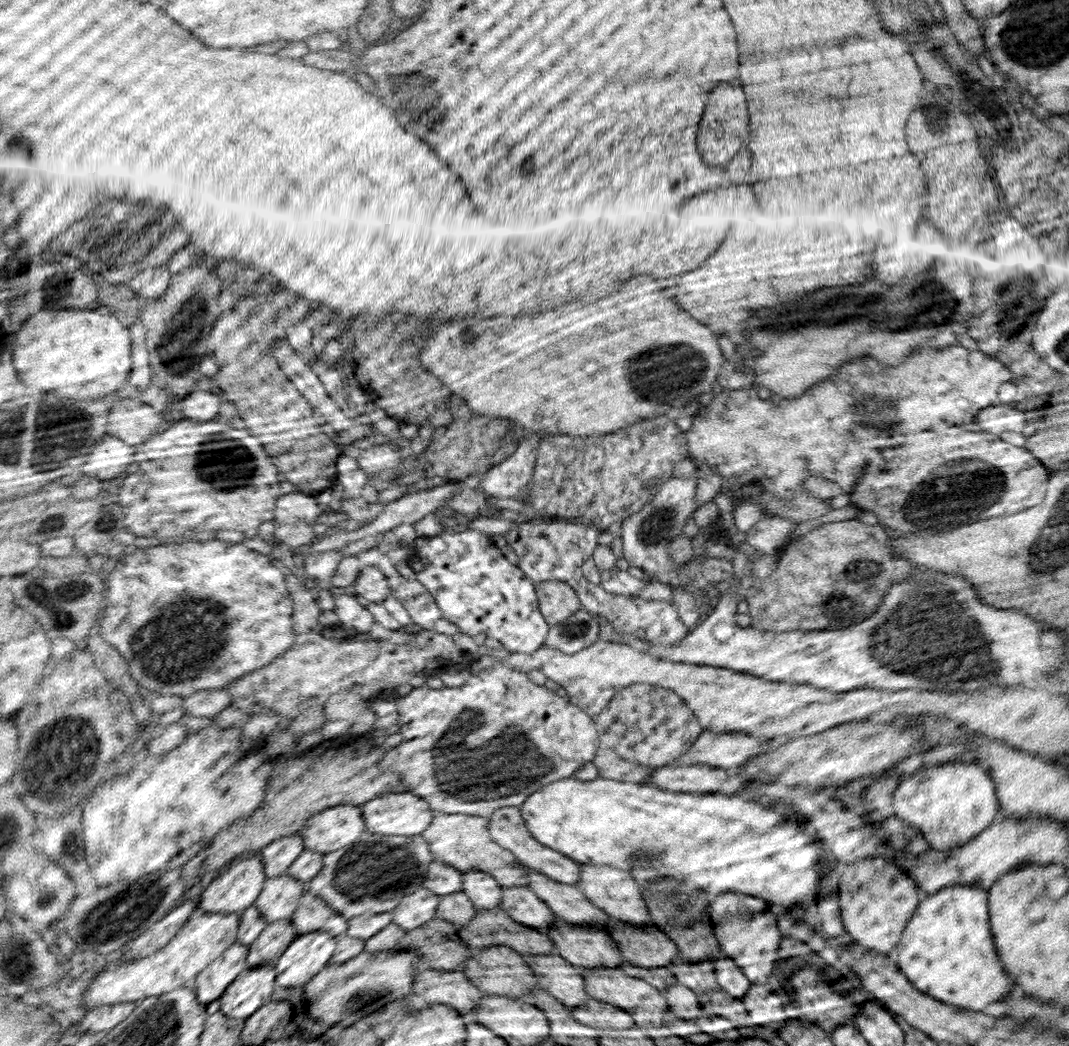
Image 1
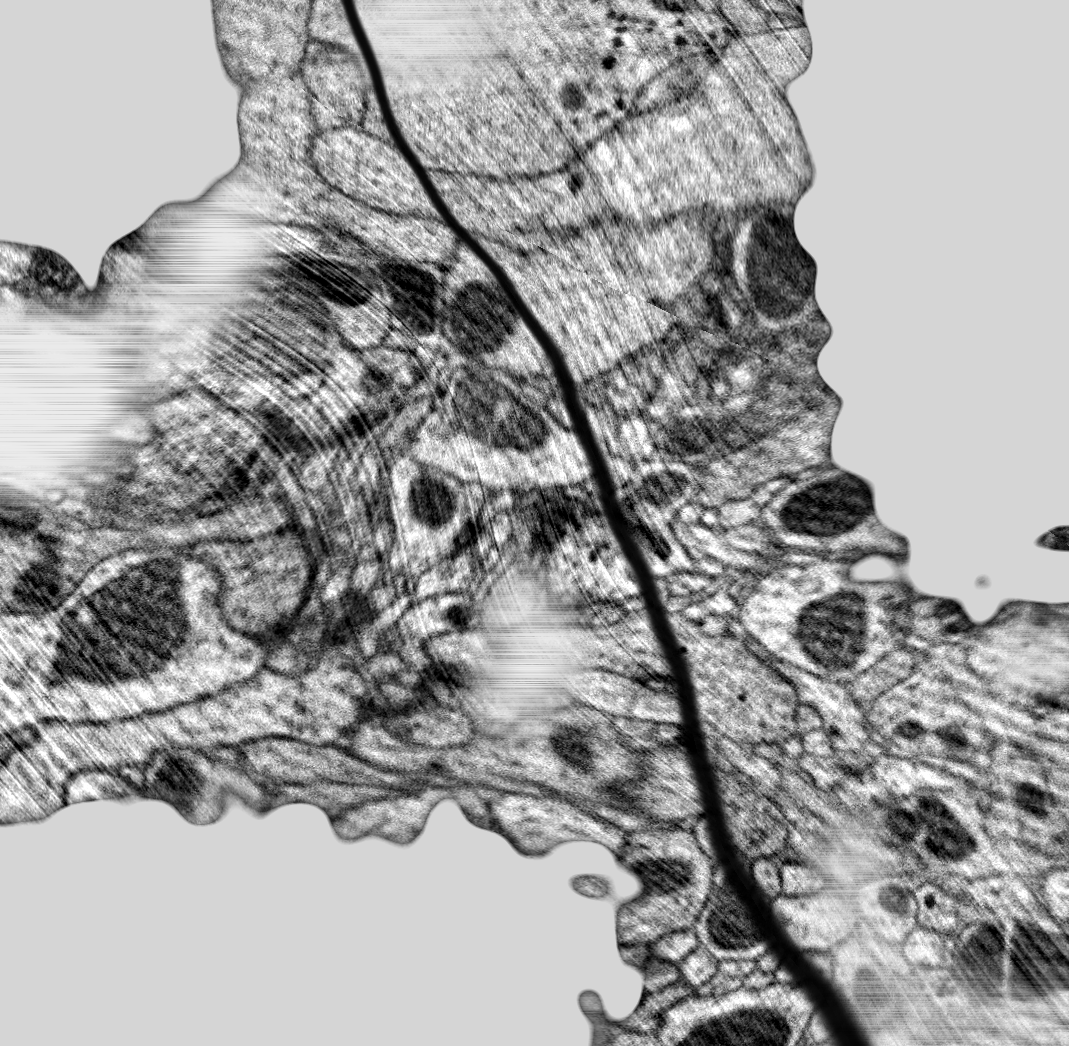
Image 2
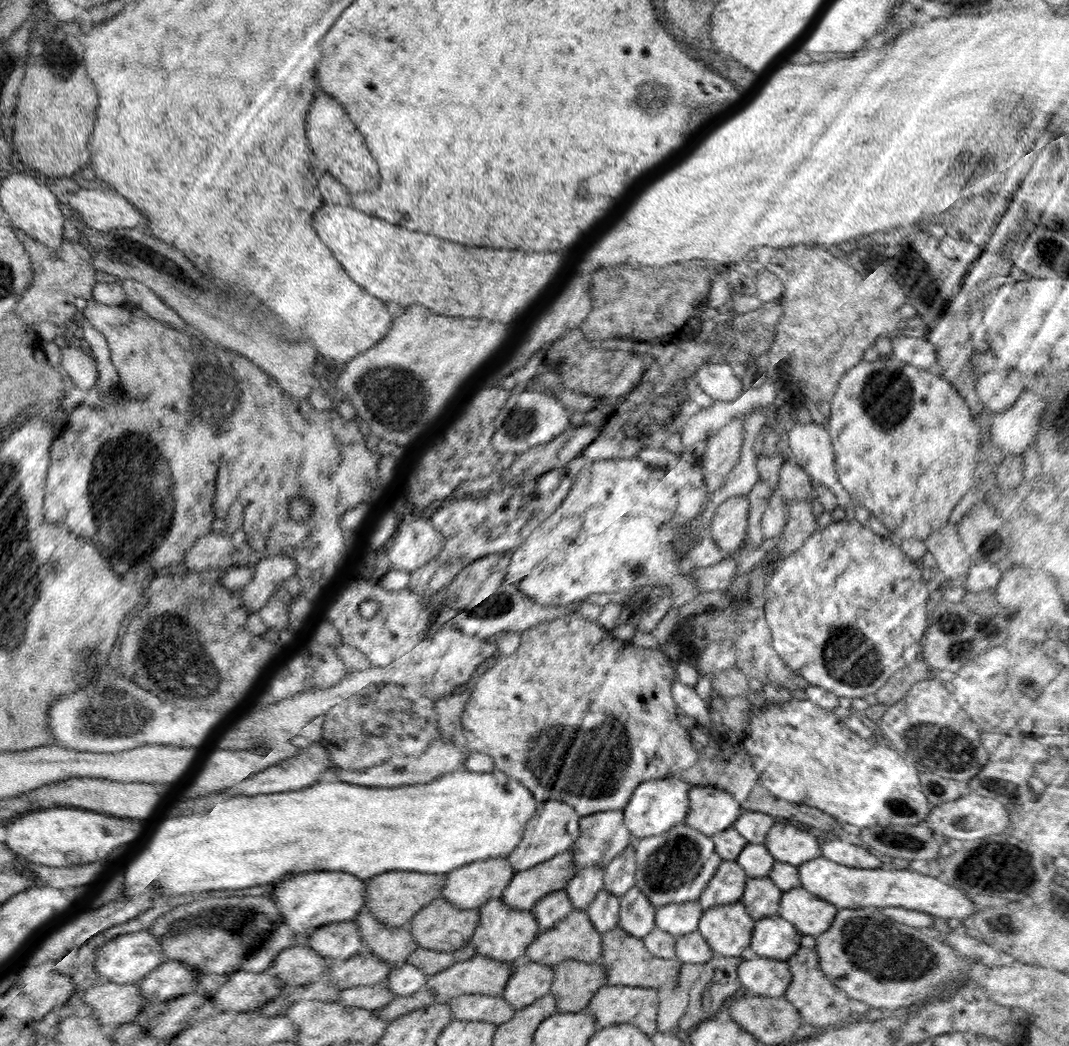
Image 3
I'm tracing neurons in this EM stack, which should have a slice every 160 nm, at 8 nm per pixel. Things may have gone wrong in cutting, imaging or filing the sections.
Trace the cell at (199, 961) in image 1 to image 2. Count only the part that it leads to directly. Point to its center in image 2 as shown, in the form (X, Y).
(825, 921)

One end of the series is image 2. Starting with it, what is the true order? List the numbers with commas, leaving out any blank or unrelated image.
2, 1, 3

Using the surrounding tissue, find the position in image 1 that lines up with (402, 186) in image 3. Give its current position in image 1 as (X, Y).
(680, 161)

